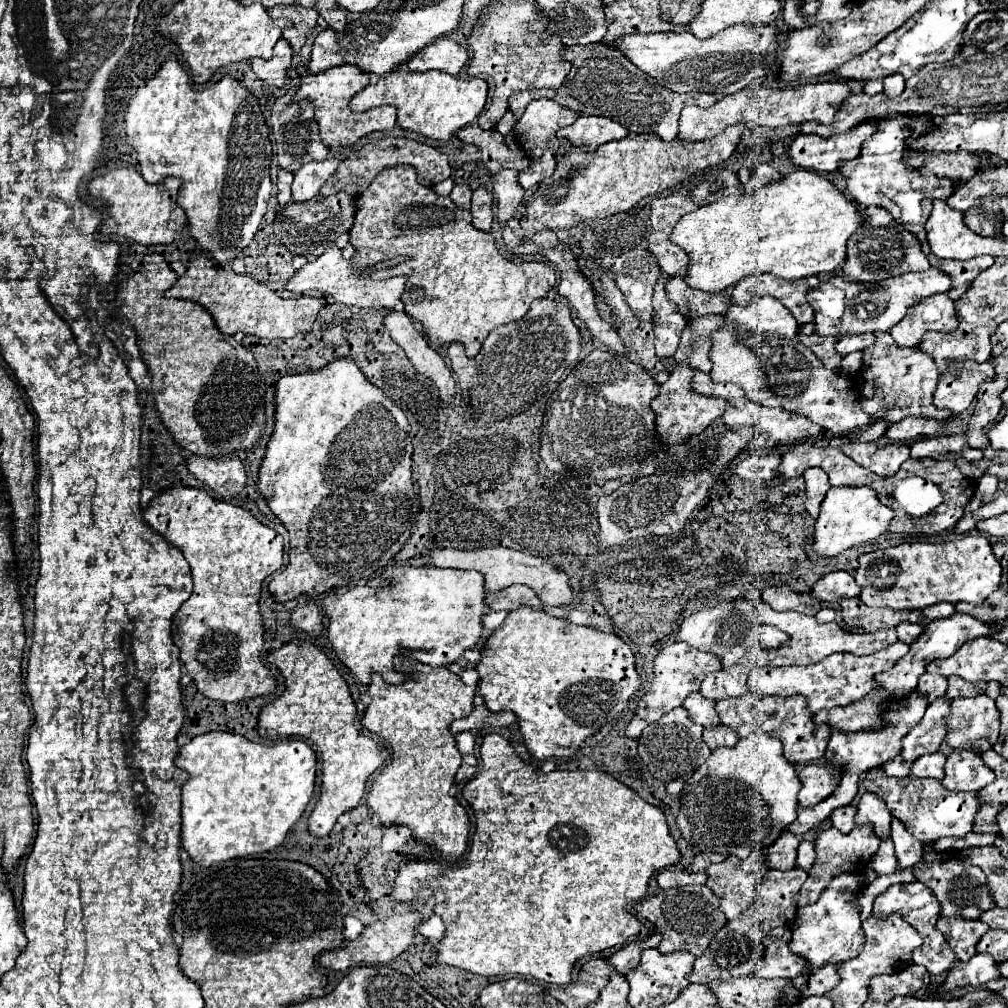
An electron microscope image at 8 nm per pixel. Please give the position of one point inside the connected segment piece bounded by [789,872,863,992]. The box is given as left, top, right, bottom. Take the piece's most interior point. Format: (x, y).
(829, 932)

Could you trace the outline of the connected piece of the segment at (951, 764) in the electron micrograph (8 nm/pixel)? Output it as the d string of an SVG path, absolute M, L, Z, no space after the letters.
M953 750L947 756L945 778L941 784L953 792L977 792L993 780L993 770L983 764L979 754L969 750Z

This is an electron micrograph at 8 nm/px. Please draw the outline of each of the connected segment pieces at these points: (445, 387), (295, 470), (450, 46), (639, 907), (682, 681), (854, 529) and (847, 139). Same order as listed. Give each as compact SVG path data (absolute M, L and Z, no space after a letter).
M393 310L383 318L383 324L389 330L393 342L401 346L411 364L417 368L417 372L437 384L443 400L451 400L455 396L455 380L443 358L415 330L413 320L403 310Z
M347 358L333 360L319 372L283 376L277 382L275 430L269 438L265 458L259 468L259 492L269 504L271 512L281 520L281 524L289 532L289 566L269 582L269 592L273 594L273 598L277 598L279 602L287 602L301 594L315 598L317 594L327 592L335 586L351 586L351 584L365 582L373 572L385 568L387 562L403 548L403 544L411 536L411 518L417 516L415 494L411 484L411 444L407 442L407 432L409 432L409 422L405 420L405 414L383 394L383 390L379 390L367 378L363 378L363 372L353 360Z
M437 38L431 46L425 46L407 62L407 70L411 72L427 72L427 70L441 70L451 76L457 76L465 66L469 54L451 38Z
M681 886L659 890L655 896L635 902L633 908L639 916L651 920L651 924L661 932L663 940L657 948L661 954L669 954L673 950L687 950L699 956L709 946L713 934L719 932L727 922L727 916L719 906L719 898L715 898L715 894L707 886Z
M675 642L671 646L665 646L655 662L653 662L653 680L651 680L651 686L649 690L643 694L643 698L639 700L639 706L637 706L637 712L633 716L633 720L629 722L627 726L627 738L639 738L641 730L653 722L657 722L663 714L671 712L673 708L681 706L683 700L691 694L691 692L697 692L699 690L699 684L701 680L705 678L705 674L709 672L715 672L719 670L719 658L715 658L713 654L707 654L707 652L701 652L701 650L695 650L691 646L687 646L685 642Z
M869 486L829 488L829 492L821 504L821 514L815 522L813 548L823 558L837 556L853 546L861 546L869 540L879 538L883 532L887 532L893 516L895 516L893 510L889 506L881 504L875 490L871 490Z
M855 126L843 134L835 134L829 138L797 136L789 146L789 158L799 168L835 172L839 168L839 162L857 158L859 150L859 126Z

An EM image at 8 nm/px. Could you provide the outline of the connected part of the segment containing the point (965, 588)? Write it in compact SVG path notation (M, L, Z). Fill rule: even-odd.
M965 536L945 544L909 542L861 554L855 580L861 586L859 598L873 608L919 610L943 600L981 604L999 588L1001 564L985 536Z

